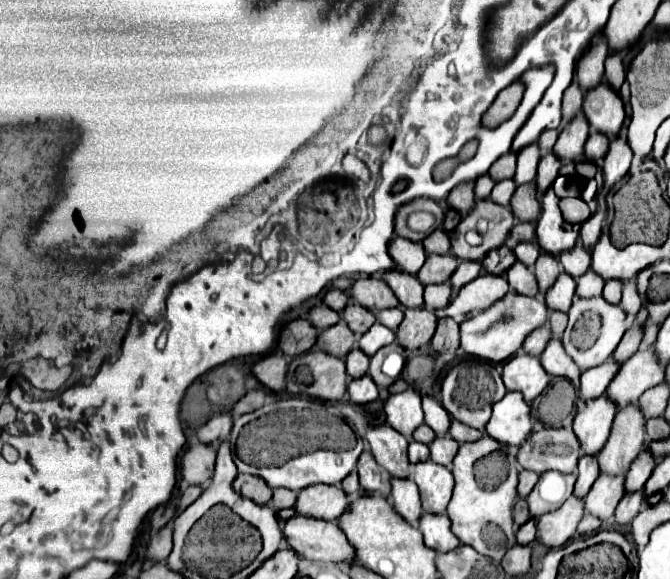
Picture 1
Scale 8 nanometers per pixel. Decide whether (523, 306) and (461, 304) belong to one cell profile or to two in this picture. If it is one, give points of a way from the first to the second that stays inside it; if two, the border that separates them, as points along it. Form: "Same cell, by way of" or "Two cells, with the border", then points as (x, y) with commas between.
Two cells, with the border (460, 320), (469, 315), (475, 315), (477, 312), (484, 311), (484, 309), (493, 305), (496, 301), (502, 299), (509, 290)

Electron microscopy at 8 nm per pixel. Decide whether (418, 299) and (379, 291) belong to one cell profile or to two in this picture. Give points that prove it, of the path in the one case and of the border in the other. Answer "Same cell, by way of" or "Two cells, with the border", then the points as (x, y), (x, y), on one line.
Two cells, with the border (378, 275), (379, 278), (384, 279), (388, 283), (400, 304)

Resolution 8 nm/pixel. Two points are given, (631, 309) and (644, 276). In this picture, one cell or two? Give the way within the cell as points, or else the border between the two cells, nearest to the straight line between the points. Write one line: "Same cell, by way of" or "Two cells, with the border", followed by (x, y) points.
Two cells, with the border (636, 278), (637, 290), (641, 295), (641, 302), (643, 302)

